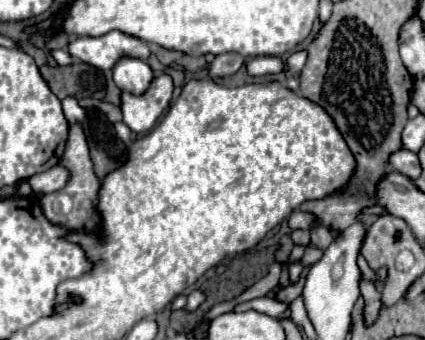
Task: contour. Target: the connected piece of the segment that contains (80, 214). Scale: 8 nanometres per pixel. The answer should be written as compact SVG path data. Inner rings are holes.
M72 125L70 127L70 135L68 135L68 143L66 143L66 151L60 159L60 165L66 167L70 171L70 181L66 183L64 189L56 191L56 193L48 193L46 197L40 199L40 207L46 215L46 219L54 225L60 225L60 227L68 227L68 229L94 229L96 223L98 223L98 213L94 209L94 203L96 203L96 195L98 195L98 187L100 187L100 179L94 175L94 169L92 169L92 161L90 161L90 155L88 155L88 143L86 143L86 137L84 137L84 131L80 125ZM60 193L66 193L70 199L72 199L72 209L54 209L54 201L58 199Z

